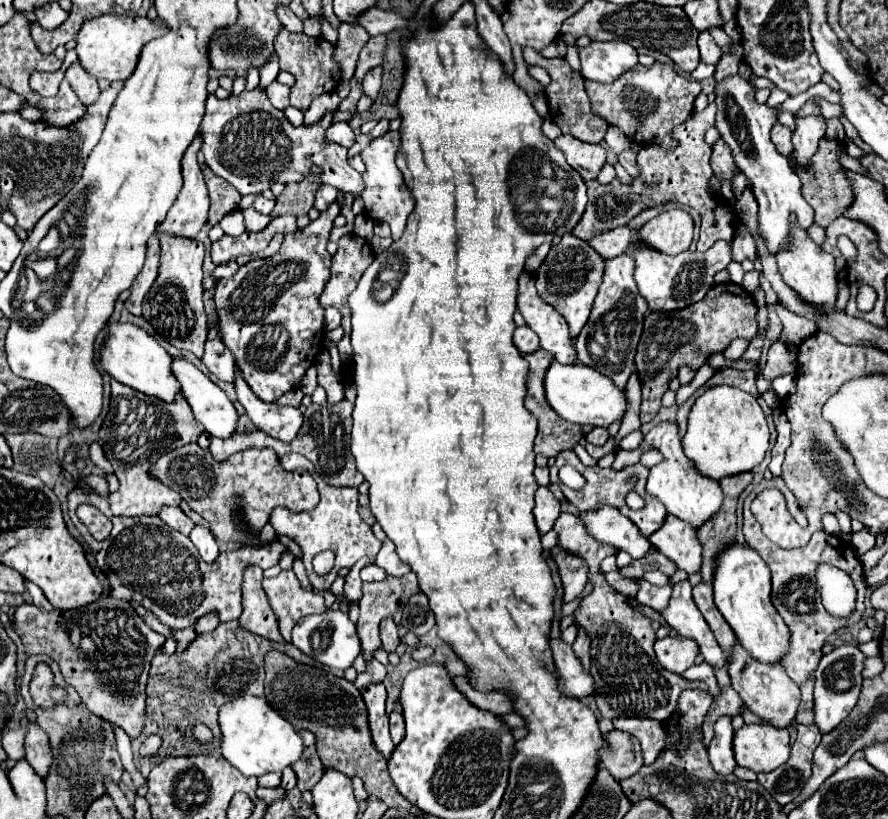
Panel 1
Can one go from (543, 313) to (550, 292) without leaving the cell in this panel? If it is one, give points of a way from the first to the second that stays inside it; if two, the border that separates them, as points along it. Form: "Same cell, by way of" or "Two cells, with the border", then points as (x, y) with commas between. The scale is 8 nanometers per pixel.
Two cells, with the border (534, 273), (538, 295), (565, 318), (569, 327), (569, 336), (572, 339)

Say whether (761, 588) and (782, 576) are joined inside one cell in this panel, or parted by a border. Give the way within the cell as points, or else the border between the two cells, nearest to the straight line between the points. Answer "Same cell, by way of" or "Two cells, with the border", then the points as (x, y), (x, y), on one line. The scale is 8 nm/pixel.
Two cells, with the border (746, 545), (756, 550), (757, 554), (765, 561), (765, 564), (768, 564), (772, 578), (771, 598), (773, 606), (789, 627), (790, 635)

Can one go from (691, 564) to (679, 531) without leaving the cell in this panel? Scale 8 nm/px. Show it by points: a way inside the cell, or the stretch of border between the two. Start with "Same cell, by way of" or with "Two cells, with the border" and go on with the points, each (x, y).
Same cell, by way of (693, 555), (687, 546)

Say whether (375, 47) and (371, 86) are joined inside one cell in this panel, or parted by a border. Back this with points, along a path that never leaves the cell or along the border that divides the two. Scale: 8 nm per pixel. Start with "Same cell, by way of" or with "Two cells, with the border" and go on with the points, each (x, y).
Two cells, with the border (360, 82), (363, 81), (365, 74), (367, 74), (369, 70), (372, 70), (373, 68), (382, 65)

